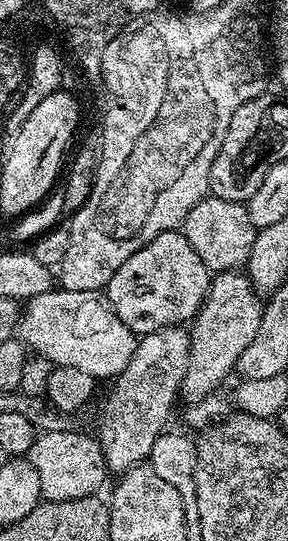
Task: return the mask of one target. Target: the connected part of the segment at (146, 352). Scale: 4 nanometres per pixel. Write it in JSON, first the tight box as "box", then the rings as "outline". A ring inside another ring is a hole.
{"box":[96,325,190,474],"outline":[[[177,325],[147,332],[137,341],[126,369],[111,385],[100,432],[96,434],[111,473],[123,474],[134,465],[147,461],[154,442],[163,435],[189,365],[190,344],[189,331]]]}

